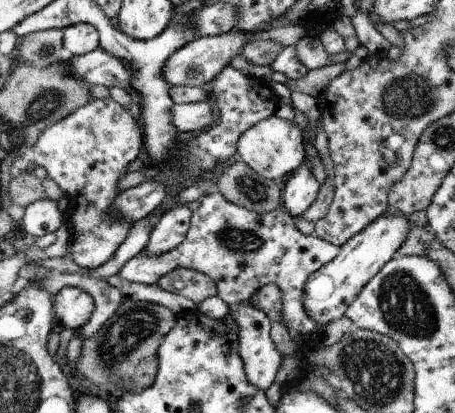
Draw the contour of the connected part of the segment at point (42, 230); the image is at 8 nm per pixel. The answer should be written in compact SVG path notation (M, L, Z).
M44 197L25 207L25 214L17 226L23 234L40 237L62 226L62 218L57 201Z

